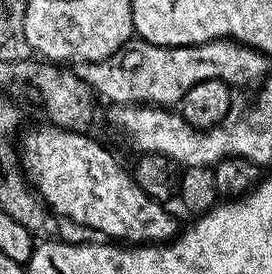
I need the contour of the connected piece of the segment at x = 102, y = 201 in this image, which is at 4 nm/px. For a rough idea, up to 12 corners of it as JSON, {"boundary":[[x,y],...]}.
{"boundary":[[32,127],[22,170],[49,211],[124,245],[176,219],[92,135]]}

